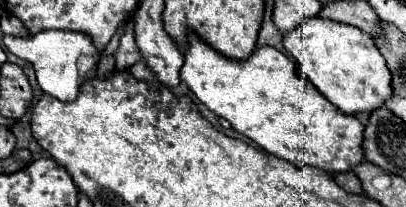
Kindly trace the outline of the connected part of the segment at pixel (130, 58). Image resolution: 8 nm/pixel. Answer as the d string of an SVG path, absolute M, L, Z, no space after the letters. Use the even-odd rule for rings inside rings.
M133 18L127 24L127 32L121 38L121 44L119 44L117 52L115 52L115 60L117 60L119 68L131 68L135 62L141 60L141 50L135 44L135 34L133 34Z

